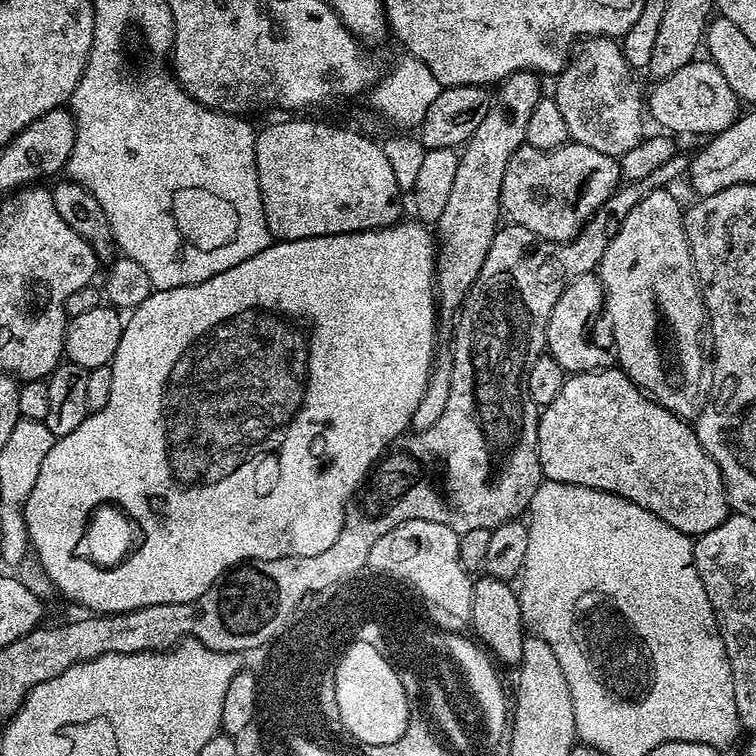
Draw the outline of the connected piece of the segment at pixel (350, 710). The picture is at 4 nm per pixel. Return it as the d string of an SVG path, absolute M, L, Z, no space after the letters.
M356 644L346 648L342 662L334 665L334 687L343 731L361 740L361 745L390 744L406 734L408 698L401 674L373 646Z

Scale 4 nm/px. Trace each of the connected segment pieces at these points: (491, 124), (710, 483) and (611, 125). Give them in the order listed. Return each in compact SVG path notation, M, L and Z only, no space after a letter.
M529 70L515 72L500 81L486 118L482 118L478 130L474 130L459 153L454 187L450 190L450 198L446 198L446 210L442 210L434 225L434 236L438 241L434 291L441 325L451 325L457 319L461 304L482 270L482 262L486 262L490 254L490 242L494 242L496 229L501 227L500 191L506 162L510 162L514 150L525 143L530 114L534 114L534 106L538 106L542 99L539 79L541 77L535 71Z
M619 367L569 375L558 398L540 412L536 449L544 480L586 486L632 500L687 536L706 534L730 515L724 479L714 458L698 442L695 427L641 392Z
M588 38L575 49L564 71L555 77L556 93L554 93L558 110L562 110L562 118L566 121L566 130L575 143L590 146L590 150L602 150L602 154L610 154L617 158L640 144L645 135L646 104L632 76L635 76L634 70L626 62L623 47L615 39Z

